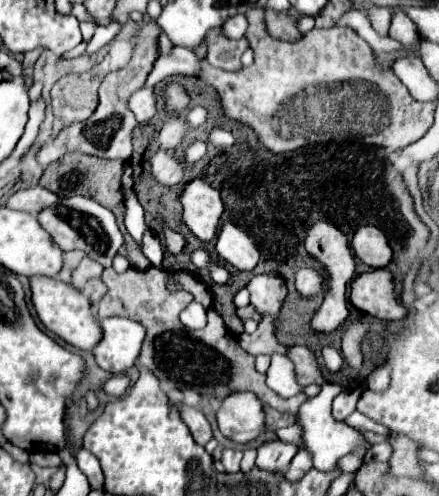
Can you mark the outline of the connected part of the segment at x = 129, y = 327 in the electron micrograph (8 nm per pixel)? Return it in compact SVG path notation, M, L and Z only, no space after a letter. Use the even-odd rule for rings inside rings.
M122 317L100 319L100 327L102 339L92 349L98 367L108 373L124 373L126 369L134 367L146 335L144 327Z

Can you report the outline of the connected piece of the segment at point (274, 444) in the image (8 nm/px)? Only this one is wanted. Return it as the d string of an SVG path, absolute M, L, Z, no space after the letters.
M276 437L258 447L256 465L266 471L286 471L294 455L296 455L296 445Z

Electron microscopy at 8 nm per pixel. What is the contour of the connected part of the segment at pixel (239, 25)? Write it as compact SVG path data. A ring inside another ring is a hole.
M236 15L236 17L230 17L224 25L222 25L222 33L228 37L228 39L242 39L244 33L246 33L246 17L244 15ZM230 33L240 33L240 35L230 35Z

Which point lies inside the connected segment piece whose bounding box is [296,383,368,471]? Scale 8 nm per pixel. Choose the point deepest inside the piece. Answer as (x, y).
(326, 439)

